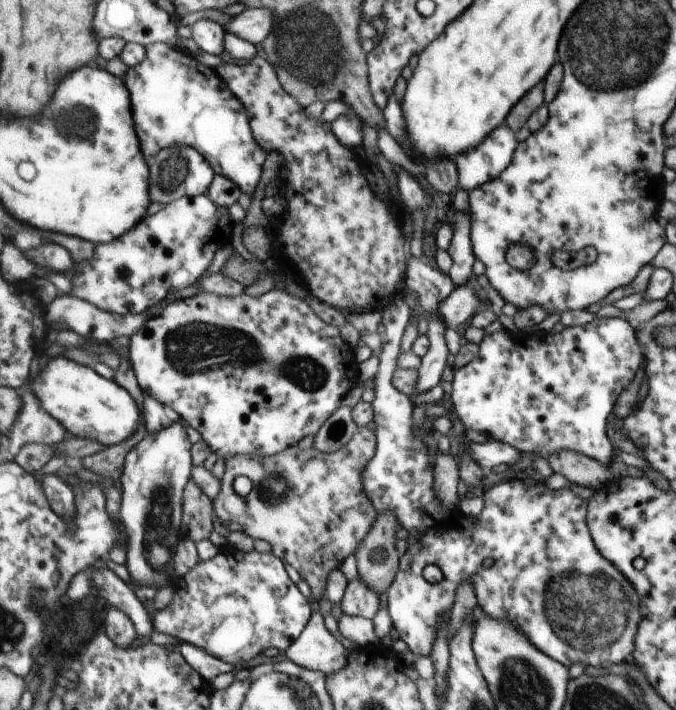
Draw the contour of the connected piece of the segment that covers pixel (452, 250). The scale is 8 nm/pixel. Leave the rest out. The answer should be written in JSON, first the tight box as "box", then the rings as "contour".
{"box":[447,212,476,287],"contour":[[[456,212],[452,222],[453,237],[450,248],[447,250],[453,260],[448,275],[456,287],[465,286],[470,280],[472,266],[476,262],[470,238],[471,217],[469,214],[470,212],[466,215]]]}

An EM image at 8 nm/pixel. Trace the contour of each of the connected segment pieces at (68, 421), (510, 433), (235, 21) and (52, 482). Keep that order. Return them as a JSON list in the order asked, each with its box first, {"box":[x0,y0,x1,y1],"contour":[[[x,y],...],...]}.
[{"box":[31,358,142,447],"contour":[[[68,358],[50,360],[46,368],[38,371],[32,379],[31,392],[72,437],[98,440],[109,447],[122,443],[142,423],[138,406],[114,378],[106,380],[92,368]]]},{"box":[452,318,645,466],"contour":[[[595,318],[584,326],[566,327],[561,334],[551,335],[543,329],[534,333],[513,333],[501,329],[484,335],[478,356],[459,368],[452,381],[453,410],[466,428],[478,430],[517,448],[526,457],[536,454],[547,458],[557,450],[573,450],[611,466],[616,448],[607,435],[613,410],[620,393],[635,378],[645,354],[635,329],[621,318]]]},{"box":[224,8,273,45],"contour":[[[267,8],[245,9],[240,14],[233,16],[224,25],[224,29],[250,44],[260,45],[270,32],[272,17],[273,12]]]},{"box":[43,473,75,521],"contour":[[[58,473],[45,475],[43,488],[48,496],[49,503],[65,521],[71,521],[75,517],[75,494],[73,488],[63,481]]]}]

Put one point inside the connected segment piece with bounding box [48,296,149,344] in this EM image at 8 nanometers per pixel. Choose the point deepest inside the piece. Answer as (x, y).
(91, 322)

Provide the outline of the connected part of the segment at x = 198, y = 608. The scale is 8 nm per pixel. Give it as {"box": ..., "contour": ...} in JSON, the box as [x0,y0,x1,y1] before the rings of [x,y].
{"box":[153,544,313,669],"contour":[[[230,544],[219,547],[219,553],[214,558],[200,561],[196,568],[176,577],[172,584],[174,599],[170,606],[155,612],[153,628],[185,643],[190,652],[200,647],[209,655],[233,664],[236,669],[262,655],[268,648],[276,648],[280,652],[286,650],[300,636],[313,613],[311,602],[300,591],[298,584],[288,577],[282,560],[272,553],[255,550],[247,553]]]}

